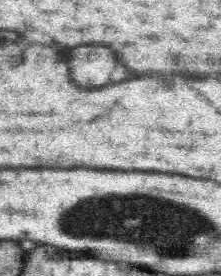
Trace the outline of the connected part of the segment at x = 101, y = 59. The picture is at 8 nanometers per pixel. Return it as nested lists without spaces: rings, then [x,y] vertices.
[[[83,45],[69,53],[71,79],[79,87],[103,87],[129,77],[125,65],[117,63],[115,51],[103,45]]]

